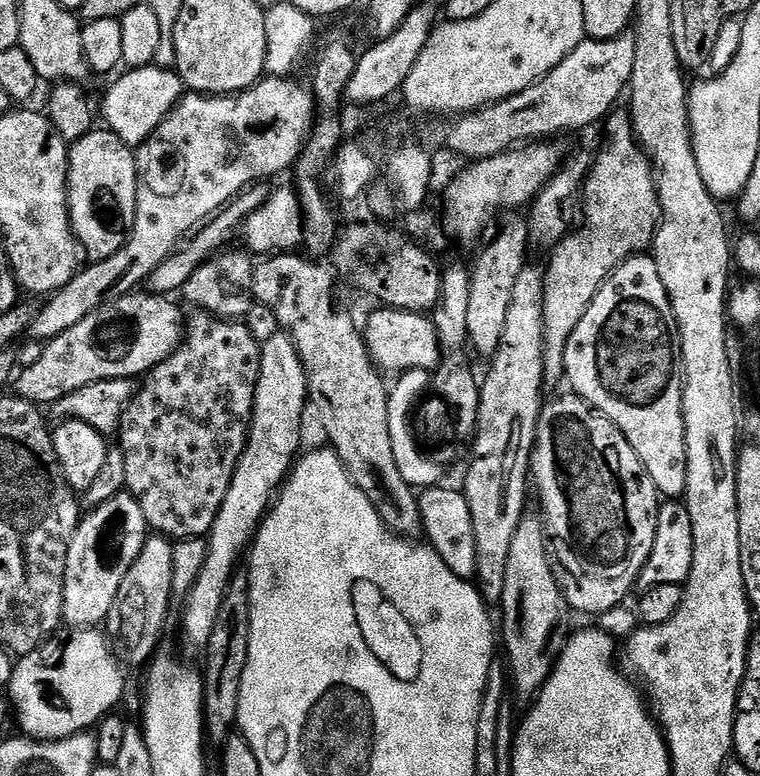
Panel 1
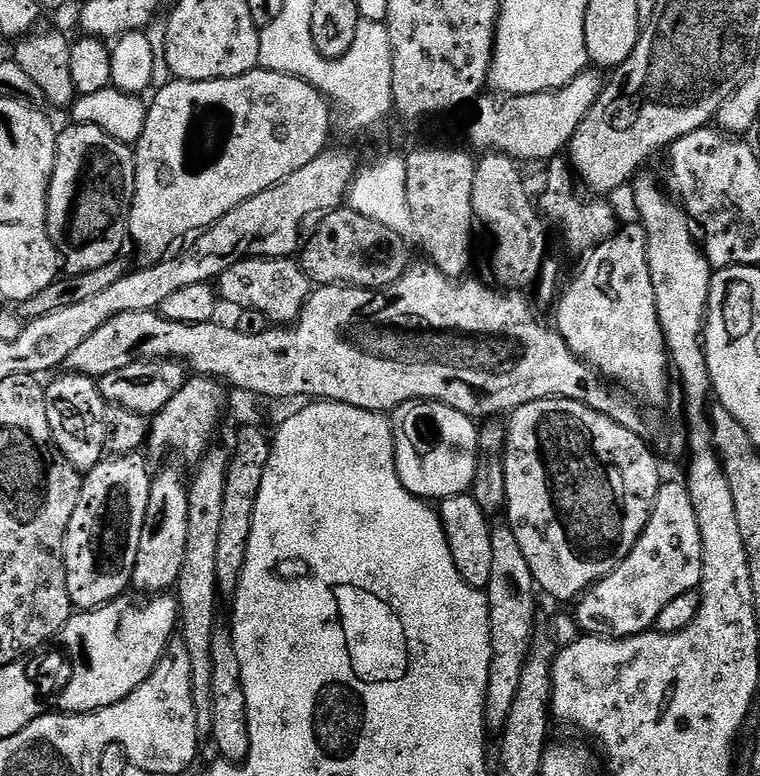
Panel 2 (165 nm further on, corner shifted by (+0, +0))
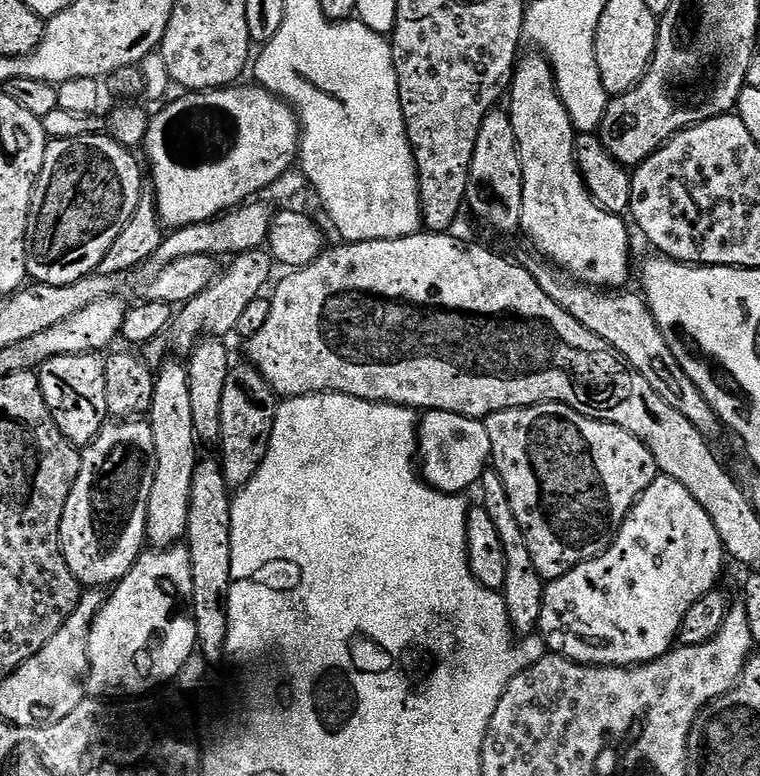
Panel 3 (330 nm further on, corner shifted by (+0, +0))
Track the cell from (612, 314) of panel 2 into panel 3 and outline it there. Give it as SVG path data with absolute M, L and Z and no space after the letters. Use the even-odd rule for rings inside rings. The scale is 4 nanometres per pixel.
M542 54L521 55L512 73L512 86L507 93L506 111L512 119L514 138L518 138L518 154L522 162L522 218L519 231L532 239L537 252L549 264L555 264L580 282L585 278L593 288L616 290L628 280L628 242L630 234L627 221L606 211L590 194L574 162L574 145L578 135L572 127L572 119L556 93L556 79L552 66Z

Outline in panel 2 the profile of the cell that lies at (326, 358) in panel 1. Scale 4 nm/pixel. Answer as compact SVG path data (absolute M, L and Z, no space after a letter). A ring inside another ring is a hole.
M249 256L246 260L234 262L218 278L218 295L225 305L237 304L237 309L262 310L268 316L269 321L276 326L295 324L296 317L304 309L305 302L314 291L314 285L306 273L301 270L295 259L287 256Z

